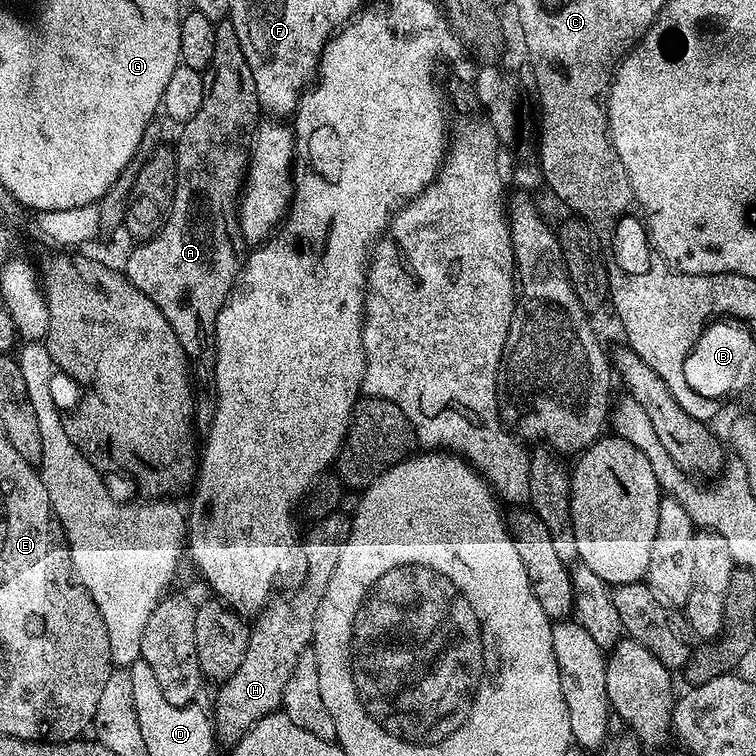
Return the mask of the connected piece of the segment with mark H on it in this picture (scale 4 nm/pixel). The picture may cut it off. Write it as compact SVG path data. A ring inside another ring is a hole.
M331 512L324 520L315 521L311 525L312 533L309 536L307 533L307 543L304 544L306 571L300 589L289 600L273 599L255 619L256 628L254 624L249 631L246 658L242 658L242 666L238 666L231 678L219 685L214 729L215 735L221 741L224 739L228 746L237 744L256 721L269 716L283 705L290 673L294 671L298 658L309 651L318 606L326 594L326 586L330 586L330 574L334 574L334 566L338 566L340 545L352 532L352 516L346 512Z

